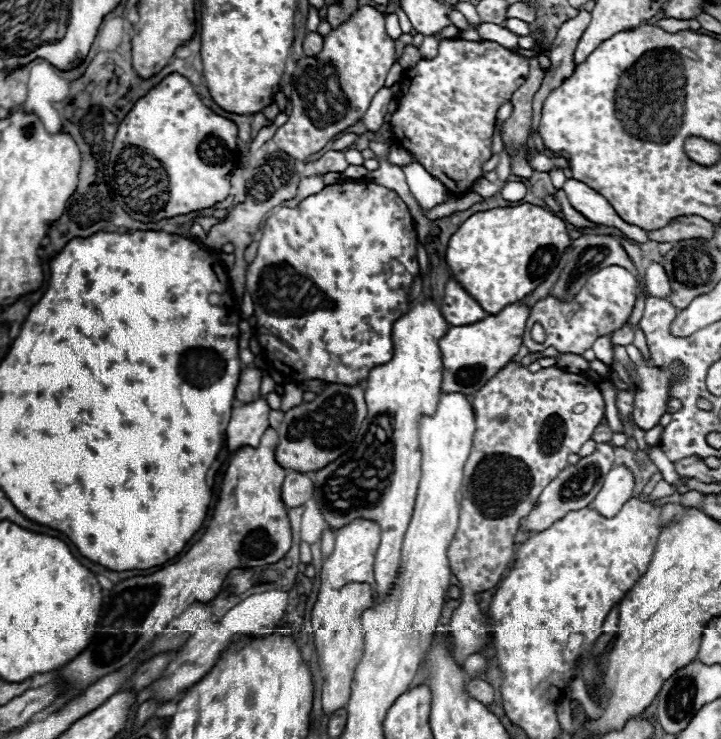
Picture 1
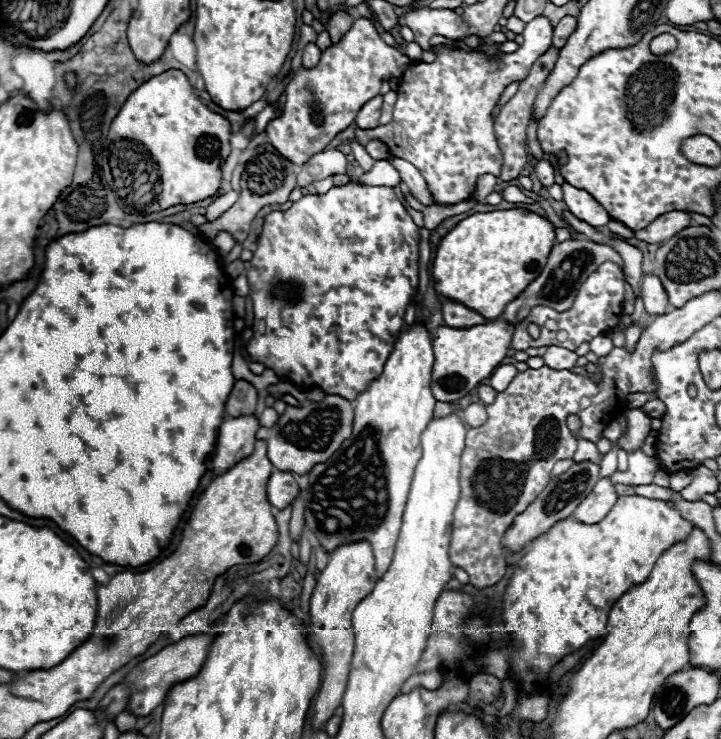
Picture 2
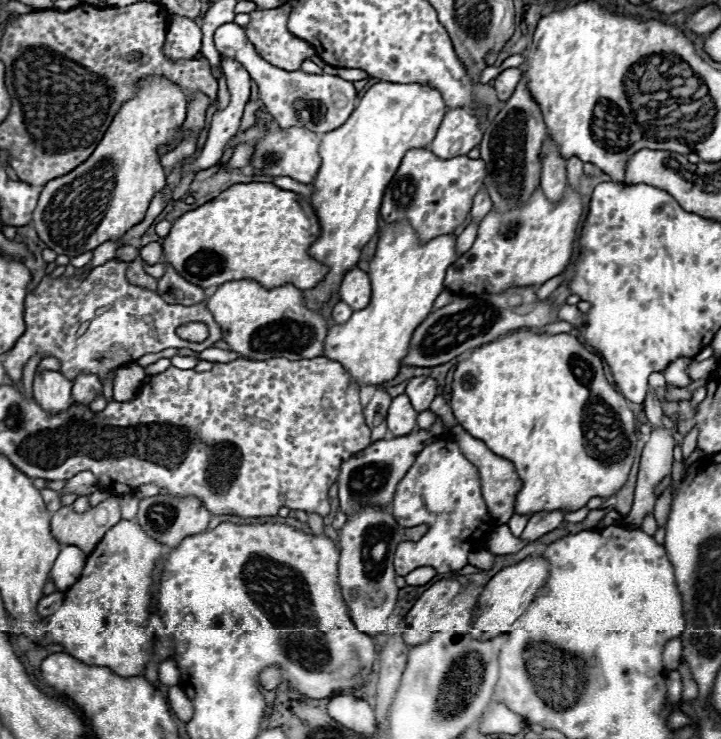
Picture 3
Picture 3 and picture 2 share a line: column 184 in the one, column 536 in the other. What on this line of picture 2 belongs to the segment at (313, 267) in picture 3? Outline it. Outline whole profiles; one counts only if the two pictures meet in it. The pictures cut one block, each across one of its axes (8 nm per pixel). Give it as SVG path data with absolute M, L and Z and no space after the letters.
M526 208L476 212L442 238L432 268L434 288L440 296L456 300L484 318L498 318L504 306L540 276L554 240L554 224Z

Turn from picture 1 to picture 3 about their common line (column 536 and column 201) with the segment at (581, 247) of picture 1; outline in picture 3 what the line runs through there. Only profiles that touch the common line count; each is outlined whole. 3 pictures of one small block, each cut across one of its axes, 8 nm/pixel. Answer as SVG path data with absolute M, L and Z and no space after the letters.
M166 266L164 276L158 280L158 292L160 292L160 296L166 302L170 302L170 304L182 304L182 306L198 304L198 302L202 302L206 298L204 296L204 288L188 282L172 266Z

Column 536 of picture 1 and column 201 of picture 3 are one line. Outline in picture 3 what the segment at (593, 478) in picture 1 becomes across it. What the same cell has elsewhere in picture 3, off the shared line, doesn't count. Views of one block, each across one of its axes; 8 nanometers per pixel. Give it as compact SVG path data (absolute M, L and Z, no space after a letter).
M156 494L156 496L140 500L136 520L158 542L168 544L168 546L178 546L182 542L182 538L186 538L186 534L200 534L202 530L206 530L212 520L212 514L206 510L202 500L196 496L180 498L174 494Z

